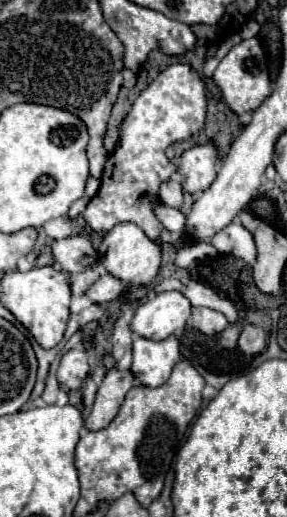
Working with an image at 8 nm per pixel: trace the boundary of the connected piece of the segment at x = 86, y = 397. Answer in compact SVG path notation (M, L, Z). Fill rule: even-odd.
M91 372L89 378L87 378L87 382L83 386L83 404L88 410L93 405L97 389L98 386L93 382L93 372Z

